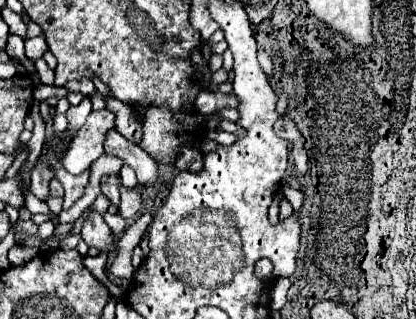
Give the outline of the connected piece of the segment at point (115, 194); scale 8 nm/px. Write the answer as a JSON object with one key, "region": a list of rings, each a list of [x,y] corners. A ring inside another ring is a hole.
{"region":[[[119,174],[106,175],[101,178],[101,190],[111,200],[111,204],[120,203],[121,178]]]}

